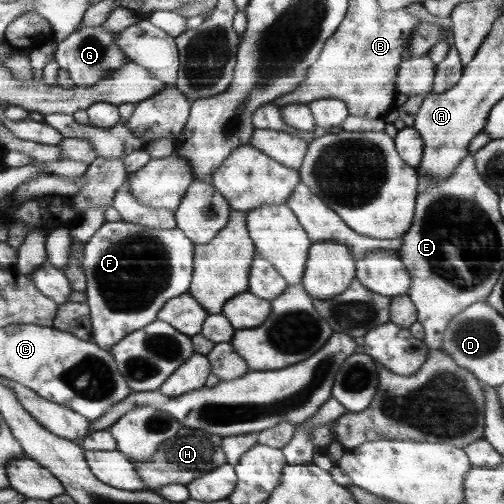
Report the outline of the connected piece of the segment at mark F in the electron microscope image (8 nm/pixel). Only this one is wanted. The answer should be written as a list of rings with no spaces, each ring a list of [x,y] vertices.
[[[106,221],[94,233],[90,242],[86,242],[82,254],[82,269],[86,272],[86,304],[91,308],[92,332],[94,343],[108,351],[118,344],[120,339],[148,327],[159,319],[164,304],[191,288],[191,276],[195,274],[195,242],[178,227],[171,229],[150,228],[148,225],[134,224],[128,221]]]

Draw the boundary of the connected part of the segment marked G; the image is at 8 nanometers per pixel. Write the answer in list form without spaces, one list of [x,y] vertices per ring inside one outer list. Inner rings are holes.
[[[86,26],[74,32],[67,39],[56,43],[54,58],[60,69],[68,71],[69,77],[80,86],[92,86],[105,79],[112,71],[130,62],[126,52],[116,45],[116,33],[101,26]]]

